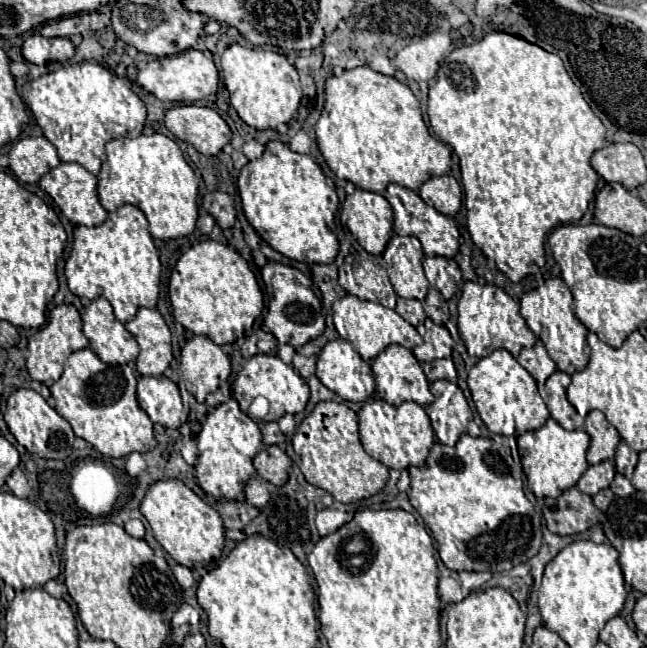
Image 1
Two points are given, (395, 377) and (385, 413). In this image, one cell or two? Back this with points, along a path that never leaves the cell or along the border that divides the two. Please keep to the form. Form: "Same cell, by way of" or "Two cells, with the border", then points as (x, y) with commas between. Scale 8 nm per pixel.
Two cells, with the border (377, 397), (393, 406), (400, 406), (403, 402), (411, 401), (424, 407)

